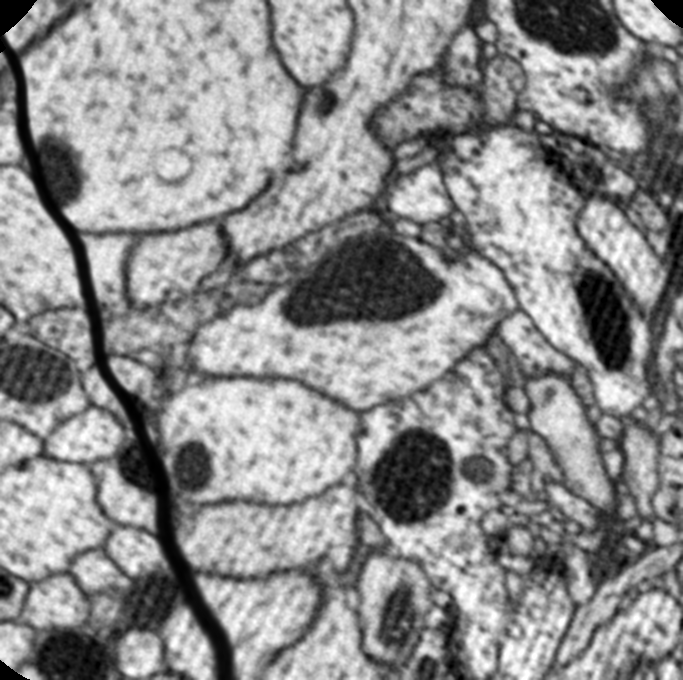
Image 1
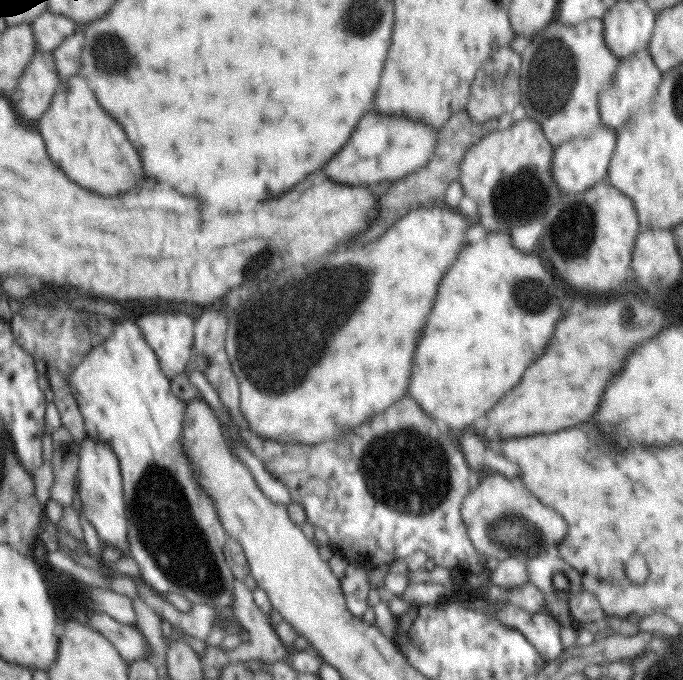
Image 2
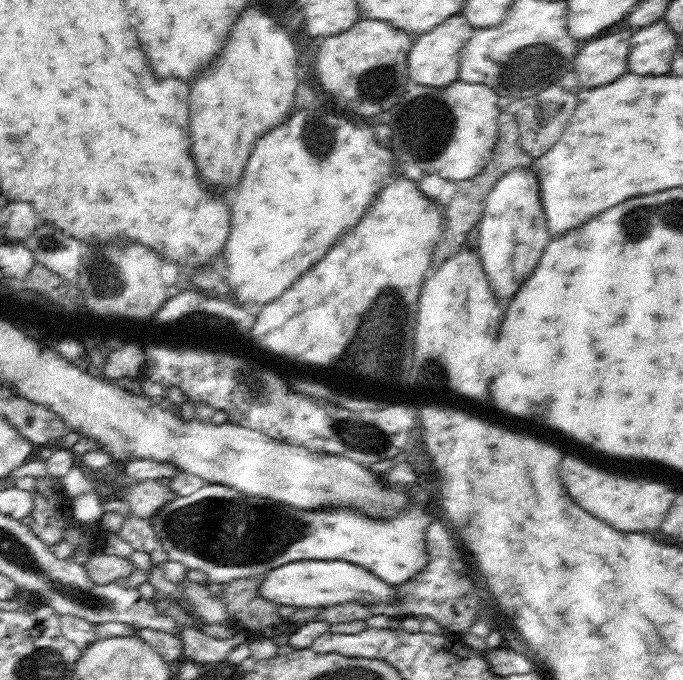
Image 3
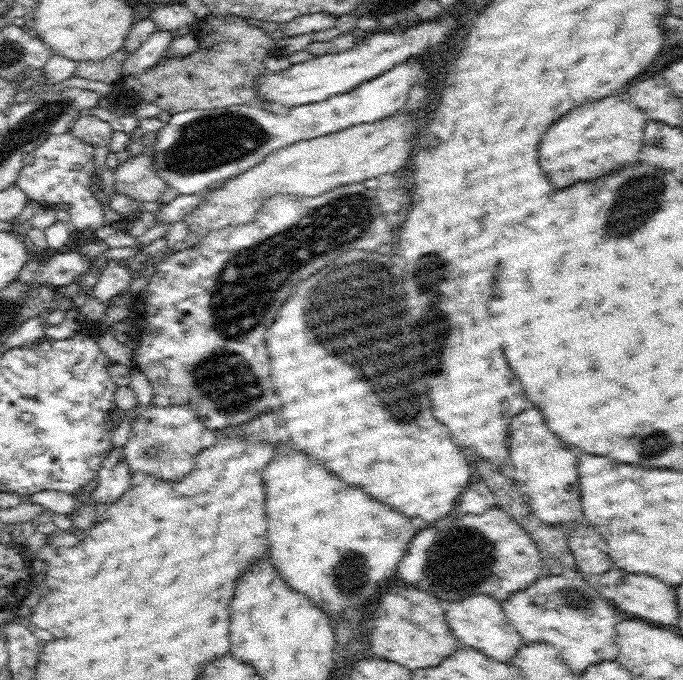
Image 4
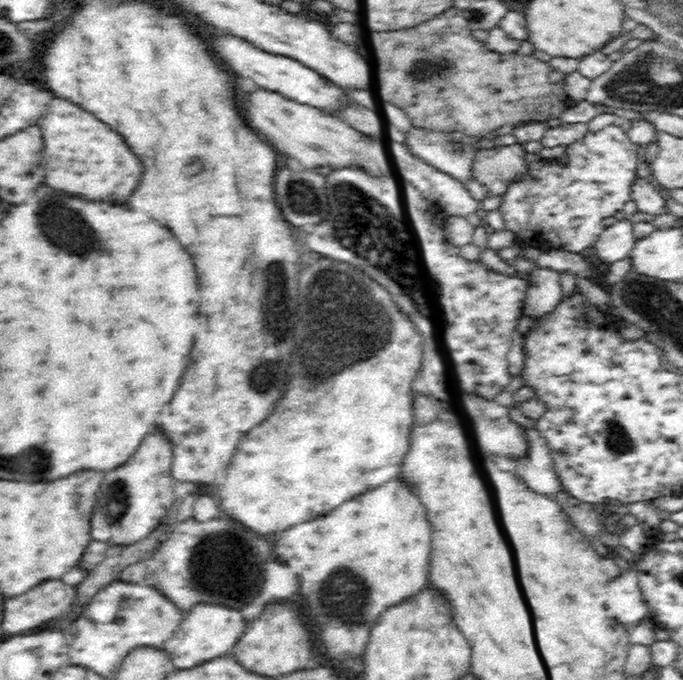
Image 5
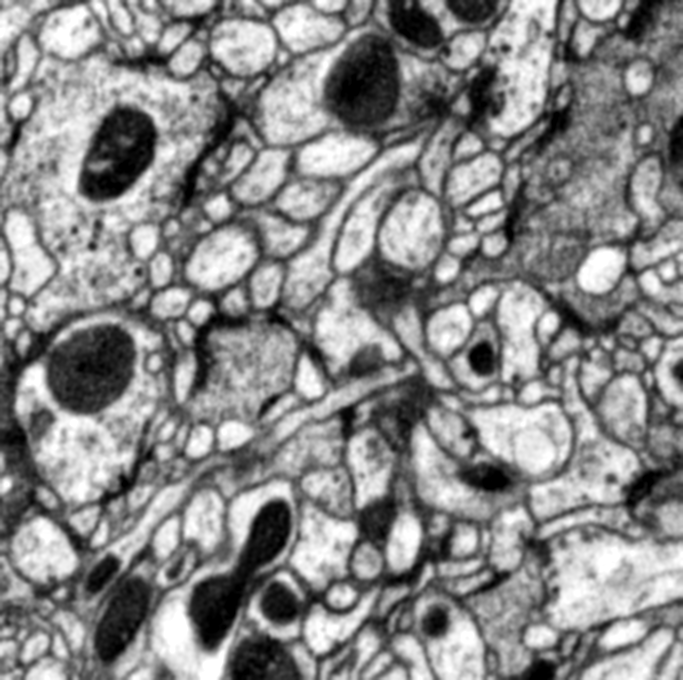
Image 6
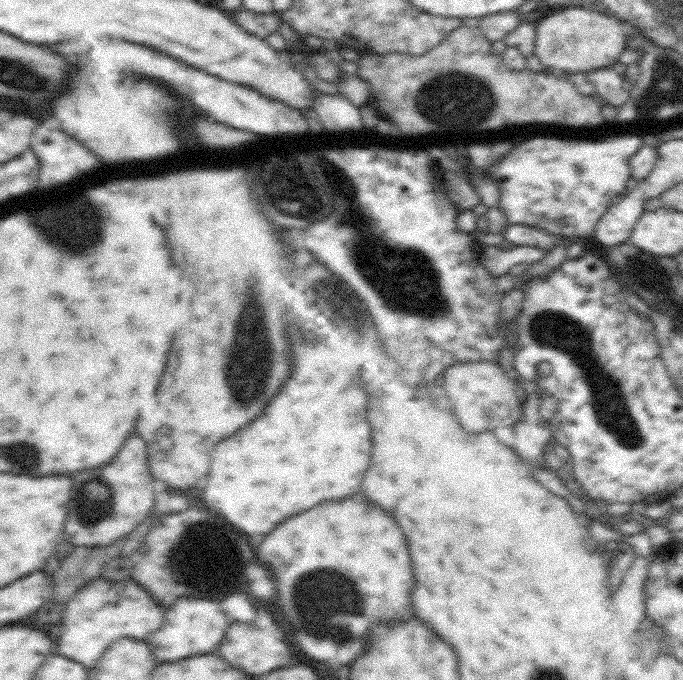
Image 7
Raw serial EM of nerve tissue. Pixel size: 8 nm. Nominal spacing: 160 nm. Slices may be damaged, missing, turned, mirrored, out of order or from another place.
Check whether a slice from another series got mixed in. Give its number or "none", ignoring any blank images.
6

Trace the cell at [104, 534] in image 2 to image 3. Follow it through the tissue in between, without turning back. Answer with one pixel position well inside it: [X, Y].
[310, 583]

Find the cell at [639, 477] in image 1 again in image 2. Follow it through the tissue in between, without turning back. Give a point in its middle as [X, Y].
[264, 645]

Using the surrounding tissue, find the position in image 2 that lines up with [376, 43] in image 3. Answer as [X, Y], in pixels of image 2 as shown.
[620, 214]

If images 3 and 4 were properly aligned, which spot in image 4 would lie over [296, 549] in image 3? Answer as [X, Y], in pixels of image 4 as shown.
[258, 115]

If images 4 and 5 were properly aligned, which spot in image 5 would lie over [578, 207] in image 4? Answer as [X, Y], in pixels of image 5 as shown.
[109, 206]

